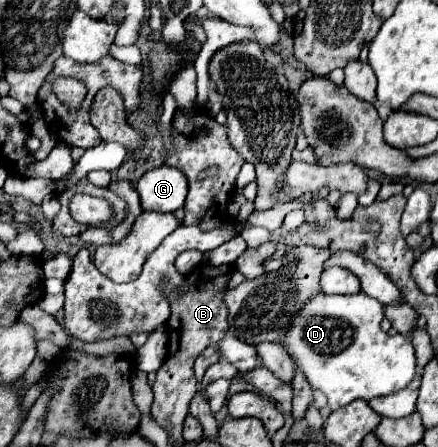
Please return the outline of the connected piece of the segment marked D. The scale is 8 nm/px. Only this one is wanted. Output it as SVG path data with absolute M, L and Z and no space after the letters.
M315 293L303 307L297 311L281 337L281 347L287 351L291 361L303 371L305 379L313 389L319 389L327 395L329 407L339 409L355 399L373 399L379 395L389 395L401 391L411 381L411 375L417 373L415 349L409 337L397 335L389 337L381 331L383 321L383 305L377 299L367 297L365 293L355 295L325 295Z

